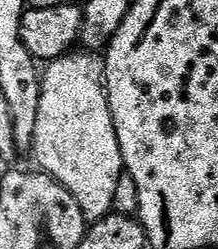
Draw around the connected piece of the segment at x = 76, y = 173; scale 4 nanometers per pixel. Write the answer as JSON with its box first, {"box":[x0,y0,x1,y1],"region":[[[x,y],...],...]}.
{"box":[31,52,123,224],"region":[[[70,52],[64,58],[56,58],[54,62],[48,63],[44,67],[41,76],[41,95],[39,96],[39,121],[35,123],[35,140],[31,151],[32,157],[37,157],[37,162],[42,171],[53,177],[63,188],[67,188],[67,192],[71,192],[75,206],[81,209],[81,214],[86,218],[86,223],[92,224],[98,222],[101,218],[105,218],[113,210],[113,201],[115,200],[115,187],[119,185],[123,173],[123,163],[121,160],[121,149],[119,148],[119,140],[115,136],[115,124],[111,120],[111,108],[109,107],[109,97],[105,91],[105,60],[100,53],[97,52]]]}

